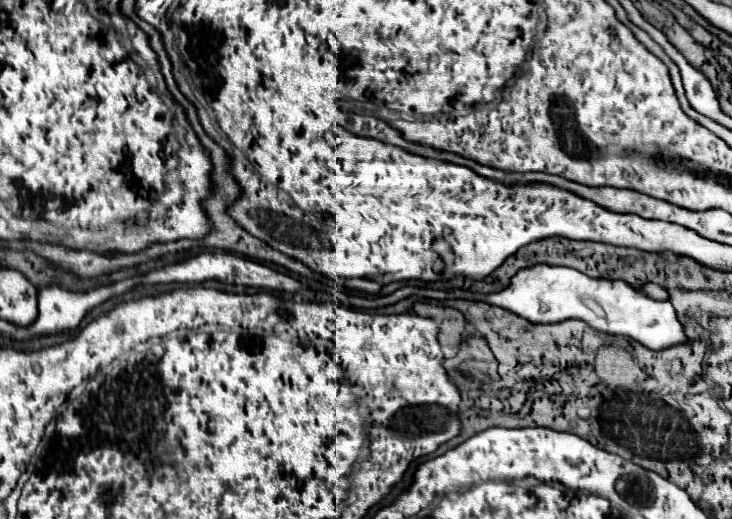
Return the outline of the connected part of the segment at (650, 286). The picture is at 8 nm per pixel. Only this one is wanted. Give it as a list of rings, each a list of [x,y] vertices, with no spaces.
[[[655,282],[643,284],[641,290],[643,290],[647,296],[651,296],[651,298],[669,298],[667,288],[665,288],[665,286],[659,286],[659,284],[655,284]]]

